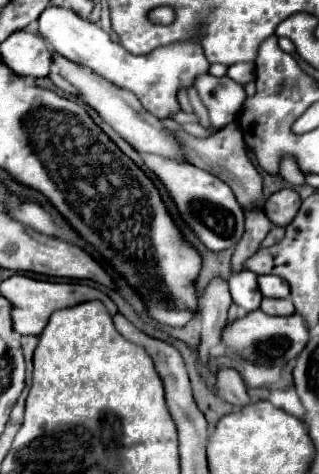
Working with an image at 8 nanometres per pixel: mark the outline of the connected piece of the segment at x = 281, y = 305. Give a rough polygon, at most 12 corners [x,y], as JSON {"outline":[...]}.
{"outline":[[263,298],[261,310],[269,316],[291,316],[289,298]]}

